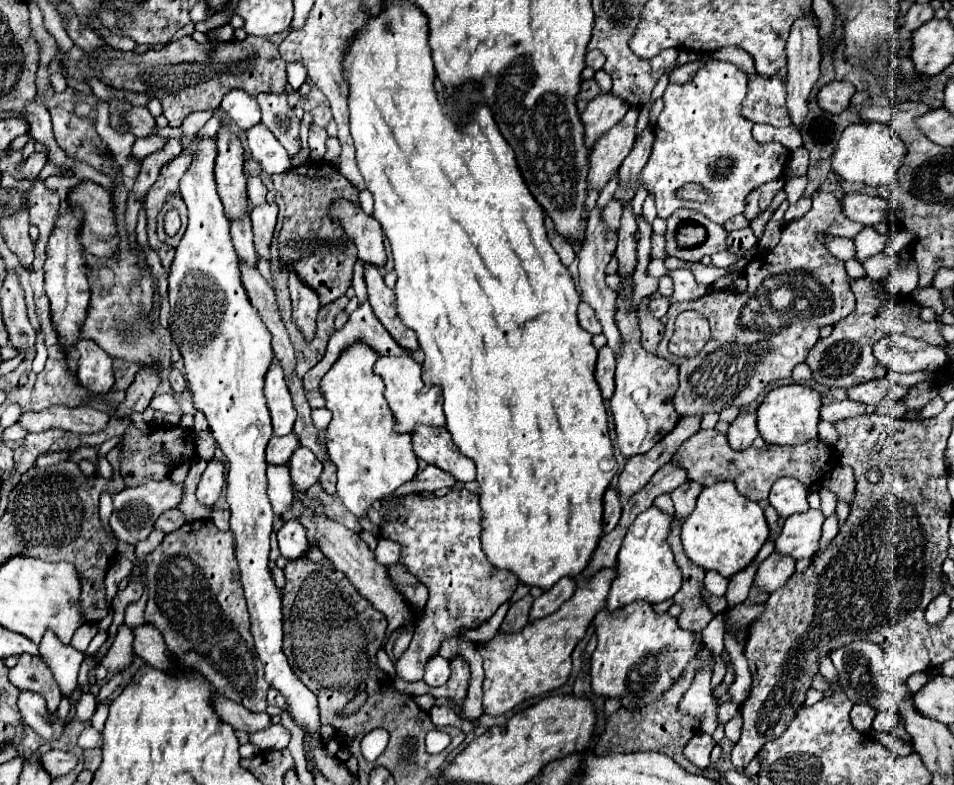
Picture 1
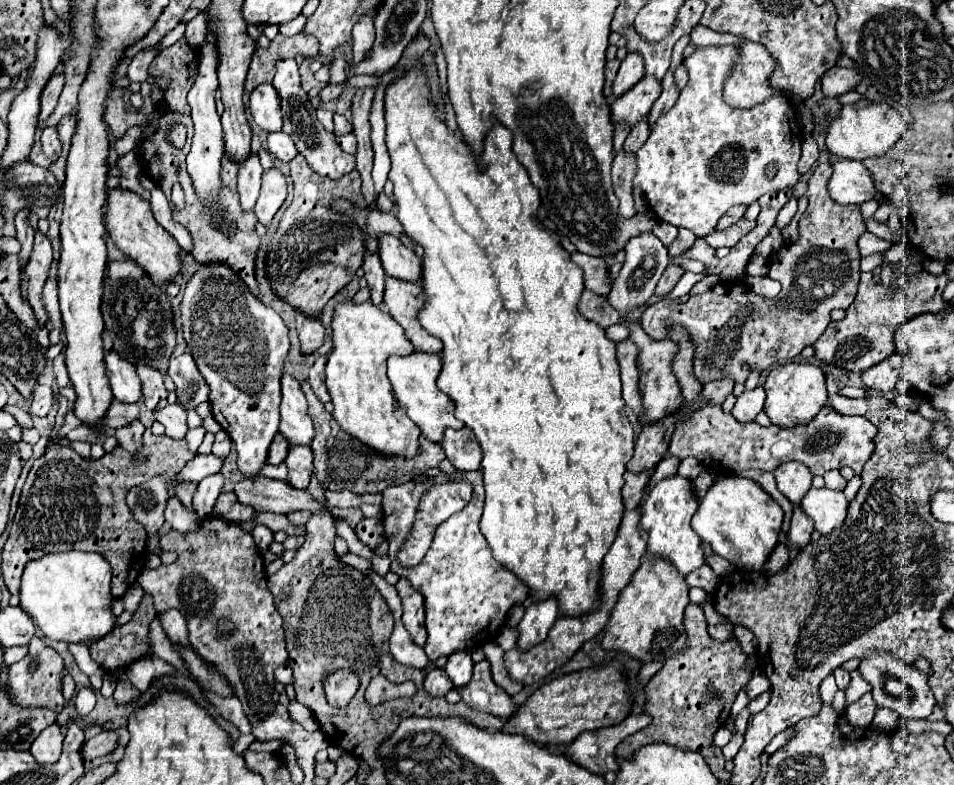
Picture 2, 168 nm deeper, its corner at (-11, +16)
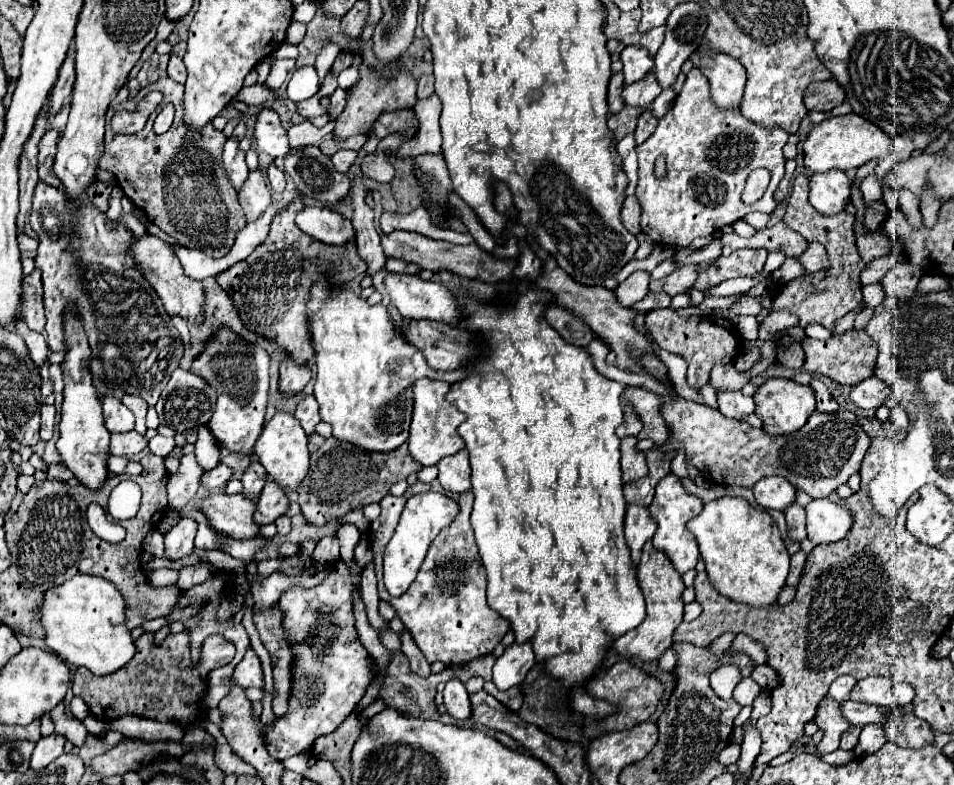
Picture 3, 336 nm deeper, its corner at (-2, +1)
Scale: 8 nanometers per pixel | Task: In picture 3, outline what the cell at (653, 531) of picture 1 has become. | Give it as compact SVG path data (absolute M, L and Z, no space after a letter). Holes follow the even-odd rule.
M668 473L668 475L656 485L654 499L652 499L650 507L648 507L650 517L652 517L652 519L656 521L656 525L658 525L658 529L656 529L656 533L654 533L654 537L652 537L652 543L654 543L654 547L656 547L658 551L664 551L664 553L670 557L674 569L676 569L680 575L684 575L686 571L694 569L694 567L696 567L696 561L698 561L698 557L700 557L696 539L694 539L694 537L690 535L690 531L686 529L686 523L702 511L702 505L704 505L704 503L702 503L698 497L694 497L694 495L690 495L690 493L684 491L684 487L680 485L680 479L678 479L674 473Z

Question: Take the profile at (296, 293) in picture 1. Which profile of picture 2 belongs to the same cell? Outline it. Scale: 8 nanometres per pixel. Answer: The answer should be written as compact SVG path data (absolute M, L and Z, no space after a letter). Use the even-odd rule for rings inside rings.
M297 314L295 326L297 326L297 332L299 332L299 342L301 342L303 356L313 354L323 344L325 328L323 328L321 320L307 320L307 316Z

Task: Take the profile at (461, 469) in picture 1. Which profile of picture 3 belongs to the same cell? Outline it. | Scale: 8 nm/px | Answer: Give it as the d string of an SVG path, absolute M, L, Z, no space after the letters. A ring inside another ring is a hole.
M466 449L458 451L458 455L440 459L438 471L440 471L438 481L446 491L454 491L454 493L470 491L470 463Z

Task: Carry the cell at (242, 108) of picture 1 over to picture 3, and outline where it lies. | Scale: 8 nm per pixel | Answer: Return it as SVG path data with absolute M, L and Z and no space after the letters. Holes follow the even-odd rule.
M262 107L256 115L256 125L252 133L254 145L258 151L272 155L274 159L284 157L288 151L286 129L282 127L278 113L272 107Z

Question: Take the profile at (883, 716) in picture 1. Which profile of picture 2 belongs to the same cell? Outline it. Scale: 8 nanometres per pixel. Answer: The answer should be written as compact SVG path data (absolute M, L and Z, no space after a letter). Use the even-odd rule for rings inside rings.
M877 708L871 728L875 732L891 732L891 730L899 728L899 716L895 716L895 712L891 712L887 708Z

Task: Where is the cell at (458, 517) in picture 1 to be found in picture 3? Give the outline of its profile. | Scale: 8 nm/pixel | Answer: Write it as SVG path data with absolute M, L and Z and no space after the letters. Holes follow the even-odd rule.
M435 479L428 485L418 481L416 485L408 487L408 491L402 497L386 495L380 501L382 507L380 517L370 523L370 543L374 551L374 563L378 565L378 553L384 553L388 539L394 535L394 529L398 525L398 519L408 497L428 491L442 493L453 499L460 507L460 513L446 529L440 531L436 541L430 545L430 551L420 567L414 585L410 585L410 589L400 597L388 597L388 603L396 609L398 617L412 633L416 645L420 647L428 663L440 661L448 667L464 665L476 657L492 653L494 647L502 641L502 637L510 629L510 621L502 619L494 609L490 609L486 601L486 573L480 563L472 527L468 523L472 513L472 493L447 492L438 479Z

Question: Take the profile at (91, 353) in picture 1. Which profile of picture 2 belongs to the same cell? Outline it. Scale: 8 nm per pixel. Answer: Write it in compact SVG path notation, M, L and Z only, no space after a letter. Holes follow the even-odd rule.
M111 350L105 354L105 362L107 362L107 376L115 400L125 404L137 404L143 394L141 394L141 382L135 372L135 366L129 364L127 360L119 360L119 354Z

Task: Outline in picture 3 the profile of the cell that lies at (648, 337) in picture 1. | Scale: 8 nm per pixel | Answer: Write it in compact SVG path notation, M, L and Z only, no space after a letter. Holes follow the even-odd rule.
M682 265L678 267L672 275L660 279L660 281L652 281L650 283L650 291L652 293L666 293L670 297L688 291L694 281L696 281L696 265Z

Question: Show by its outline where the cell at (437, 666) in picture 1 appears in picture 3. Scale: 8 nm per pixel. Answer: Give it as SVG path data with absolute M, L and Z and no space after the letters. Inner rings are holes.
M452 677L444 691L444 705L448 709L448 715L456 717L456 719L466 719L470 717L470 699L468 699L468 691L464 687L464 683L458 677Z

